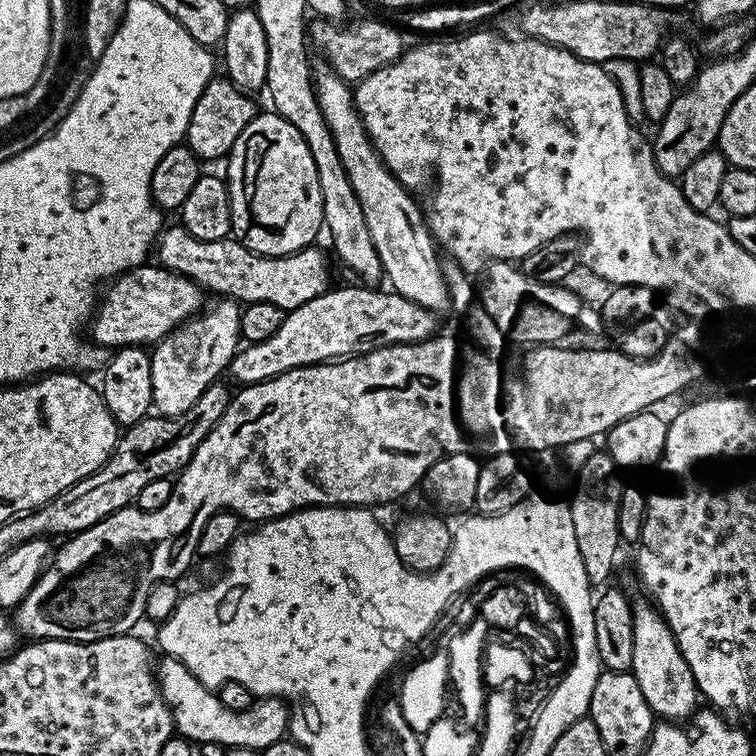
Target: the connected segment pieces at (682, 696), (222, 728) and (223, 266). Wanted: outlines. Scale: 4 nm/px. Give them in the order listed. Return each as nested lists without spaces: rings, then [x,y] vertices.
[[[637,599],[632,605],[634,662],[631,671],[634,678],[638,678],[638,687],[646,697],[652,713],[664,722],[687,721],[698,708],[698,689],[694,674],[690,674],[690,666],[686,666],[686,658],[682,658],[682,650],[665,622],[664,615],[655,604],[644,600]]]
[[[164,656],[158,664],[158,683],[162,698],[172,711],[175,731],[183,739],[199,746],[202,743],[220,743],[222,747],[263,750],[289,735],[290,709],[279,696],[253,699],[246,710],[226,710],[219,695],[209,685],[198,682],[194,674],[180,660]]]
[[[183,226],[175,227],[165,227],[158,237],[159,263],[163,267],[169,268],[171,272],[177,272],[190,278],[195,284],[200,285],[201,289],[207,290],[209,293],[211,293],[210,291],[217,292],[217,297],[231,298],[244,304],[270,302],[279,308],[291,310],[310,302],[310,298],[318,298],[330,287],[328,260],[316,249],[316,246],[292,252],[289,256],[259,256],[258,253],[251,252],[245,244],[241,244],[235,238],[206,242],[202,238],[194,238],[194,234],[190,234]]]

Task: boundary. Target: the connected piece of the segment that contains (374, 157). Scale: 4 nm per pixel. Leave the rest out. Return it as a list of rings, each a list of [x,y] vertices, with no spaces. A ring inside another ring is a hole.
[[[324,70],[321,76],[319,73],[314,83],[318,106],[322,108],[326,126],[330,126],[330,134],[334,134],[338,158],[342,158],[342,166],[348,171],[350,186],[354,186],[354,194],[358,194],[358,202],[362,202],[362,214],[366,214],[366,226],[370,226],[370,238],[374,238],[374,250],[378,250],[387,283],[392,283],[389,284],[391,291],[410,298],[410,302],[418,302],[418,306],[431,312],[447,313],[450,305],[448,287],[440,269],[442,256],[428,229],[425,213],[422,208],[420,212],[412,197],[415,195],[396,179],[372,145],[356,109],[350,84],[331,70]]]

